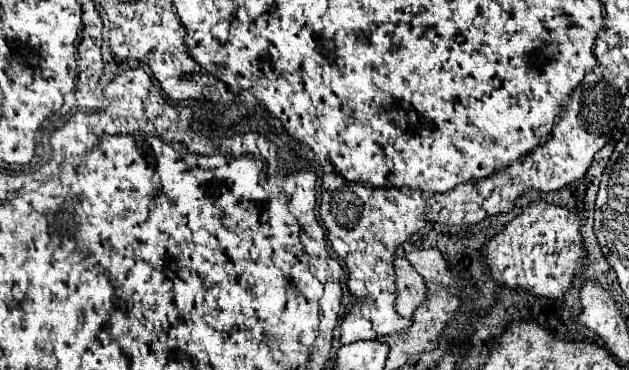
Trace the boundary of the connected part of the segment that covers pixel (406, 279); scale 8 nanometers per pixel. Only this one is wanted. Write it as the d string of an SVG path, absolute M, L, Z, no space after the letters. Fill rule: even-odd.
M394 257L394 271L396 271L396 305L394 305L394 309L398 309L398 315L402 315L402 317L412 317L414 309L426 299L424 279L402 257Z

